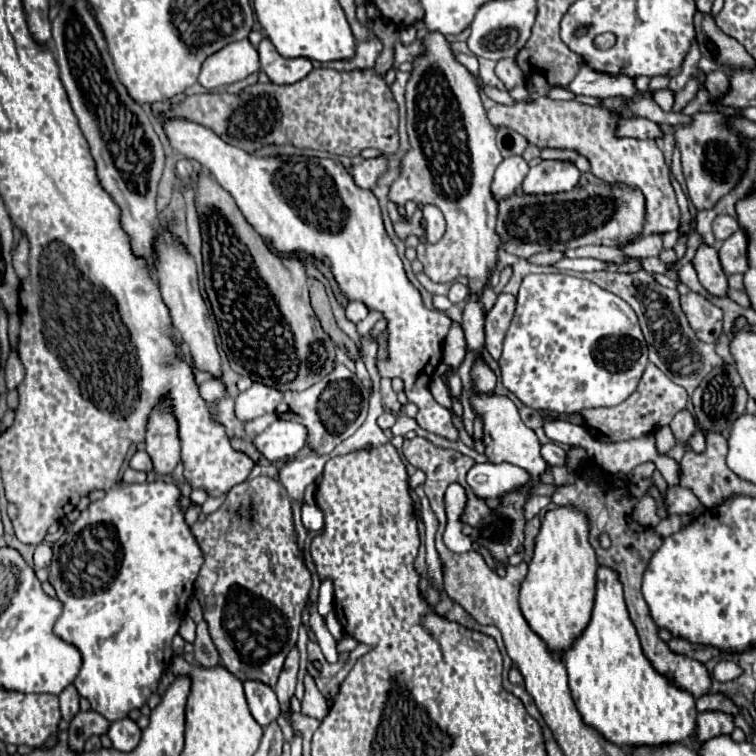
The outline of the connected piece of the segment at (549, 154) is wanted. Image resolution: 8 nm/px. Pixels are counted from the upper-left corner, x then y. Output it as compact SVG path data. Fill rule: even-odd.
M541 150L543 160L575 160L577 156L577 150Z

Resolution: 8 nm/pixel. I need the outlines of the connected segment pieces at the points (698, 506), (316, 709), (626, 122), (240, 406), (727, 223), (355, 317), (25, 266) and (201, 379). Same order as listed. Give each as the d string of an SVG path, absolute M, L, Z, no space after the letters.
M671 486L665 494L665 504L667 504L669 514L699 516L705 510L705 506L699 502L699 498L683 486Z
M307 674L305 676L305 696L301 700L301 714L303 716L313 716L317 720L323 720L327 714L327 702L325 696L315 688L313 678Z
M621 116L619 126L615 126L615 134L619 134L619 138L623 138L623 136L627 136L627 138L659 138L661 128L647 118Z
M255 382L249 390L241 392L235 402L235 414L239 420L247 422L263 414L275 412L277 404L283 400L283 394L271 386Z
M717 216L713 220L713 234L715 234L717 242L727 240L735 230L739 230L739 222L731 216Z
M349 302L349 306L345 310L347 310L347 318L351 322L361 322L369 312L367 306L363 306L363 302Z
M23 238L19 242L19 246L15 248L15 254L13 254L13 268L17 272L17 276L23 280L27 278L29 274L29 242L27 238Z
M195 371L195 382L199 386L201 397L207 404L215 404L227 394L223 380L217 380L206 372Z

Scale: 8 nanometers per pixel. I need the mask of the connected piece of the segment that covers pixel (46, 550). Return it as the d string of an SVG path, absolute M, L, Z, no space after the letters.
M41 542L35 550L35 568L47 568L51 564L51 546Z

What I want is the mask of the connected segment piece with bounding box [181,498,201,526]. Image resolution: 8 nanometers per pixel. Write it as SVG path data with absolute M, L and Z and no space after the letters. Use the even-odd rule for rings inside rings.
M187 498L181 502L181 508L183 508L183 512L185 512L185 520L187 520L187 524L191 526L191 524L197 520L197 516L199 516L201 508L199 508L199 506L193 506Z

